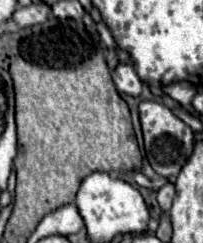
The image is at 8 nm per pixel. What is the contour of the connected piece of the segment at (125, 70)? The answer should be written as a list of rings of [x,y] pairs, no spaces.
[[[119,64],[115,68],[115,76],[113,76],[113,82],[117,86],[119,92],[123,94],[129,94],[129,96],[139,96],[141,94],[141,80],[137,76],[137,72],[133,70],[131,64]]]

